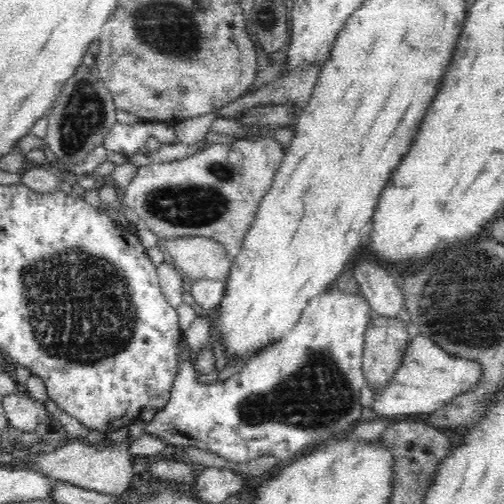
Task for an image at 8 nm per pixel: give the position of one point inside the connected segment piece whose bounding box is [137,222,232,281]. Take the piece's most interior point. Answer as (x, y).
(199, 258)

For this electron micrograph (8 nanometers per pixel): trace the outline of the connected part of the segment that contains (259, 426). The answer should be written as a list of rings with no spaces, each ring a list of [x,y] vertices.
[[[336,287],[324,290],[306,304],[292,330],[258,350],[243,366],[242,372],[210,384],[198,380],[185,339],[185,356],[174,380],[172,398],[162,412],[155,414],[144,428],[144,433],[154,436],[166,446],[201,448],[235,463],[268,455],[287,460],[306,452],[315,442],[346,434],[360,421],[364,404],[363,344],[364,332],[371,320],[371,307],[360,292],[342,292]]]

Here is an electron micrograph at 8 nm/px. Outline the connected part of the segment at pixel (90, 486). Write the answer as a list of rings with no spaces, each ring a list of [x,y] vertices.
[[[107,440],[106,443],[108,446],[104,444],[101,448],[80,442],[71,442],[61,447],[45,447],[38,454],[31,454],[29,459],[39,465],[43,474],[106,496],[120,498],[124,492],[132,488],[133,456],[128,451],[132,442],[116,444]]]

